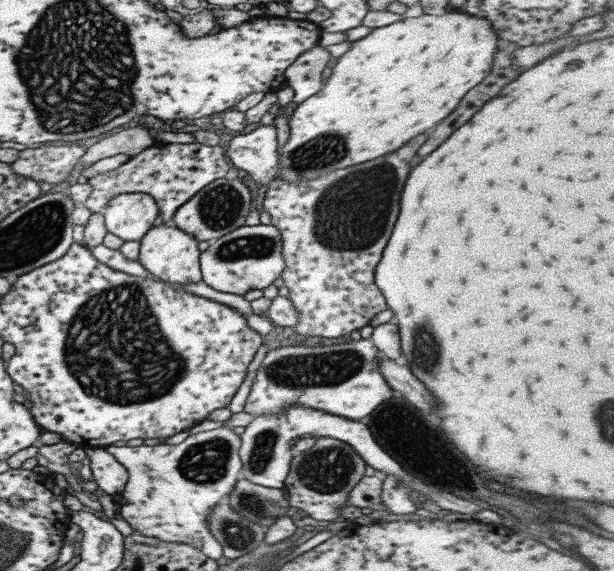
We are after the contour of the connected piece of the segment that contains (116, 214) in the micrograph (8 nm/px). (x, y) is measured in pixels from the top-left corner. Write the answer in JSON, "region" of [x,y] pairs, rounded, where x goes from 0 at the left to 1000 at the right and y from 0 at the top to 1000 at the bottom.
{"region":[[[192,340],[166,370],[174,403],[200,424],[228,424],[261,373],[244,340]]]}

